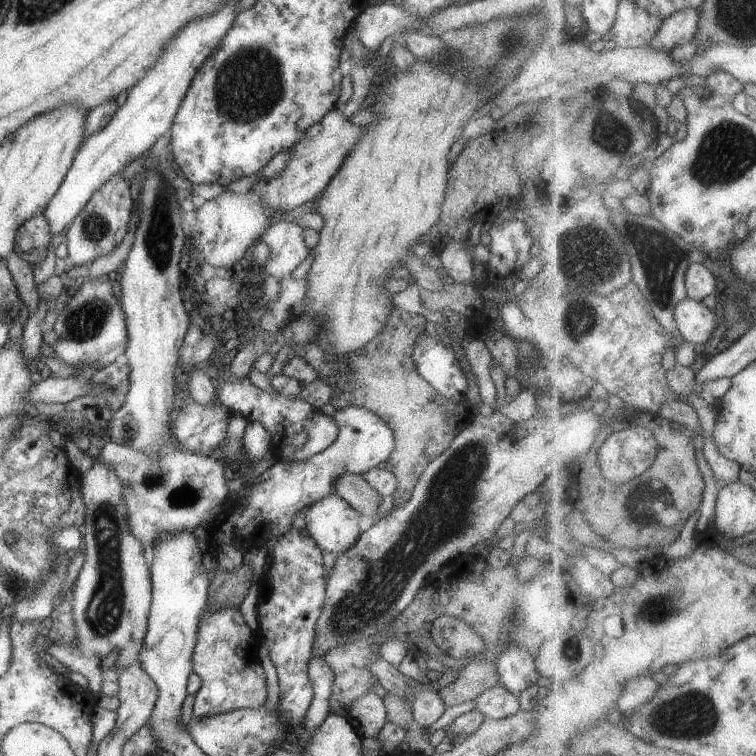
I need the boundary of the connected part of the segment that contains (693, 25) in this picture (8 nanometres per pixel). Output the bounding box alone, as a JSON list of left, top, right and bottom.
[650,8,702,53]

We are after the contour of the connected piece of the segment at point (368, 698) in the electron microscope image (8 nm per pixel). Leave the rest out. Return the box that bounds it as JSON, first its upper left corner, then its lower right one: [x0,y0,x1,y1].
[346,692,387,739]

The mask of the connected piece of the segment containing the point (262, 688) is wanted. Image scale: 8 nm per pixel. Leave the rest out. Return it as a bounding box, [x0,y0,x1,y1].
[192,608,267,718]

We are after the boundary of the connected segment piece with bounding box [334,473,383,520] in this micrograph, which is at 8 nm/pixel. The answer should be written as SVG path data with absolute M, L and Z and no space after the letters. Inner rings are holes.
M348 473L338 476L334 482L334 493L348 502L357 513L378 520L382 494L378 494L378 490L370 486L363 475Z

